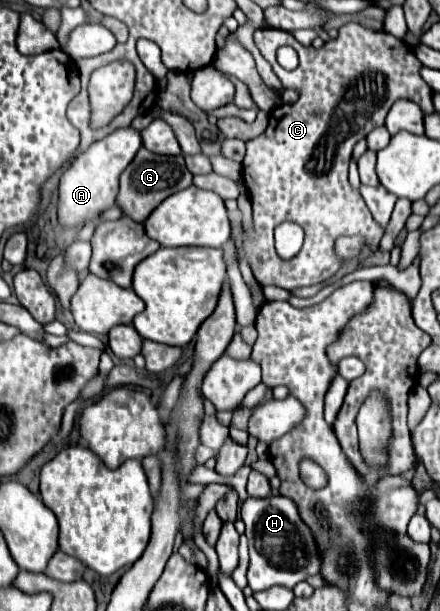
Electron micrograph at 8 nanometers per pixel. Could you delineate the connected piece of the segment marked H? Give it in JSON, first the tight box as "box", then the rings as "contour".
{"box":[241,497,319,591],"contour":[[[267,497],[267,499],[247,499],[241,505],[241,519],[245,523],[245,535],[249,539],[249,571],[247,571],[247,581],[253,591],[263,591],[273,585],[283,585],[293,589],[299,581],[305,581],[307,575],[317,575],[319,573],[319,553],[315,549],[315,539],[311,537],[311,529],[303,525],[297,507],[291,499],[287,497]]]}

